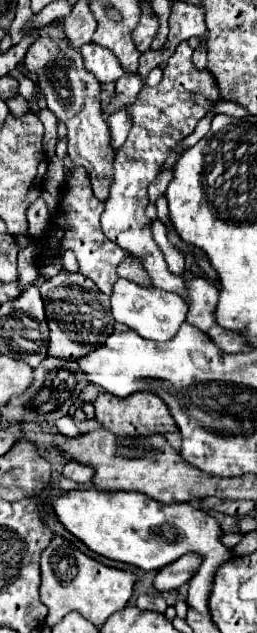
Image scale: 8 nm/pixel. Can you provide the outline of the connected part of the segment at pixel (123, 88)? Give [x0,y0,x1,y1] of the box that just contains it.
[105,72,142,114]

